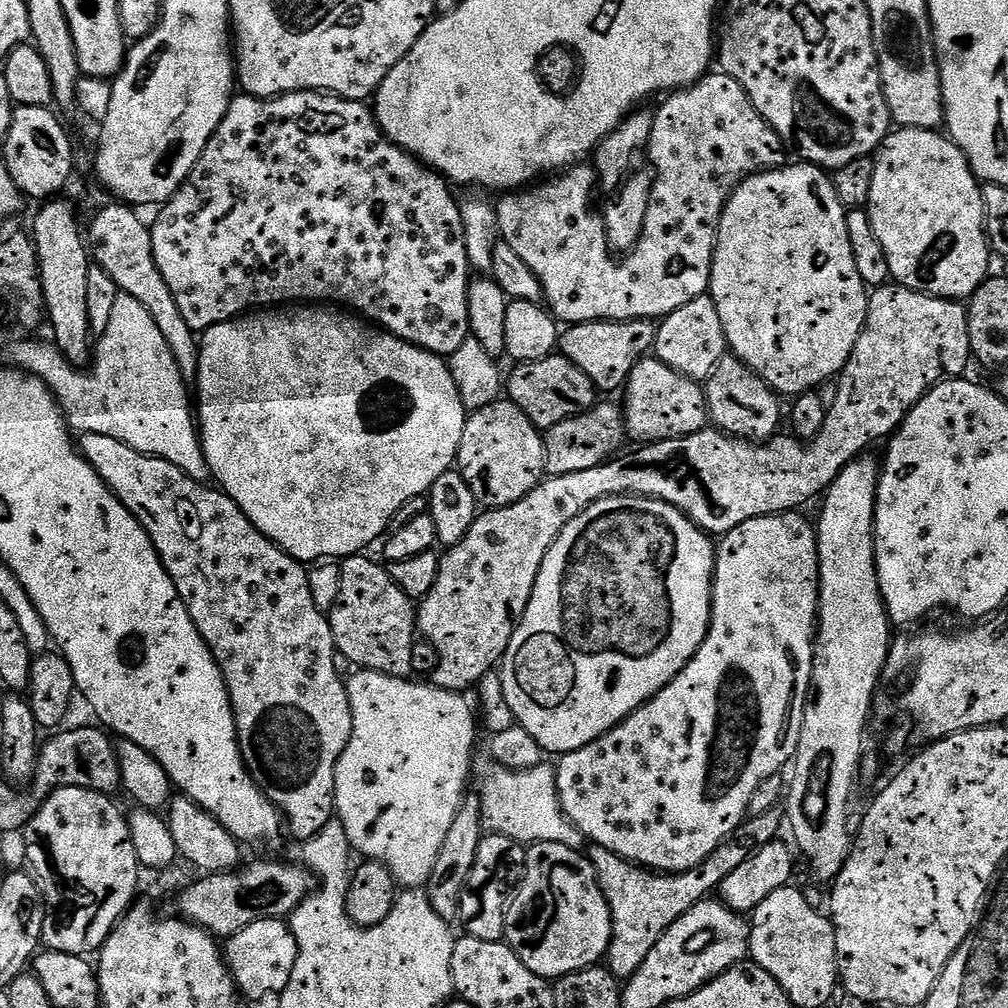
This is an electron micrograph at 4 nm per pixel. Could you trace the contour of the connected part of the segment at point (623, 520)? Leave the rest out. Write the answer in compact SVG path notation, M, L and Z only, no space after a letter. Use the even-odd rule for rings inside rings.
M607 496L594 503L574 522L570 522L558 534L554 546L546 554L542 566L538 570L538 578L534 582L534 594L526 606L526 614L522 614L519 624L514 630L514 638L510 638L510 646L506 650L498 673L505 691L506 700L513 710L513 718L530 734L545 753L563 754L582 750L590 742L602 738L610 730L614 730L634 710L638 710L650 698L654 698L679 672L698 654L702 642L708 633L712 617L712 579L716 569L717 545L712 544L713 537L691 518L673 504L665 500L657 500L654 496Z

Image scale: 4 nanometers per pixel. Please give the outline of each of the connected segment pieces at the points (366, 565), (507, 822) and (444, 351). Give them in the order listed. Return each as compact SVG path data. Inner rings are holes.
M368 554L347 557L341 564L336 601L327 613L337 653L360 670L411 677L418 641L417 605L394 582L391 571L383 563L375 564Z
M541 762L533 768L520 771L511 771L501 766L495 770L497 772L492 776L492 792L483 793L482 796L484 824L495 835L519 840L525 846L558 842L575 849L581 847L580 831L569 822L560 805L556 770L551 763L548 765L548 762Z
M291 92L285 96L267 98L236 94L226 110L226 118L222 118L218 130L214 130L206 150L202 150L202 158L198 158L186 182L159 209L160 217L151 221L154 260L158 262L158 270L162 270L162 278L166 278L166 286L170 286L170 294L174 294L174 302L178 302L178 310L182 310L182 318L186 318L186 322L197 334L203 334L207 328L213 328L227 320L235 320L241 314L264 310L269 306L291 306L297 302L331 302L333 305L355 310L361 317L367 318L373 325L392 333L400 340L433 352L435 356L447 358L454 354L454 350L458 350L458 346L462 346L462 342L470 338L470 265L460 205L457 197L452 197L451 190L453 191L449 181L440 173L432 171L424 161L417 160L412 153L399 148L388 139L376 120L375 111L367 103L343 100L342 97L327 92Z

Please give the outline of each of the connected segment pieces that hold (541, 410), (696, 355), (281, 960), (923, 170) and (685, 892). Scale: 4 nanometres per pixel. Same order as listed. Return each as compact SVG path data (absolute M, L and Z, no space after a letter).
M553 354L534 362L517 363L515 367L506 376L507 399L515 402L518 410L522 410L522 414L526 414L538 429L558 426L558 422L588 412L598 402L598 389L594 382L590 382L590 378L564 356Z
M711 295L694 298L694 302L678 306L678 310L659 321L654 345L655 359L672 365L694 381L707 381L728 351L726 330L722 326L722 317L718 315L718 306L712 301Z
M280 918L254 922L226 940L228 969L236 979L241 997L247 999L248 996L252 1000L264 1000L267 996L279 997L286 990L286 982L290 982L290 974L294 974L297 958L298 942L294 942L291 927Z
M897 127L880 144L874 159L874 186L870 186L866 211L878 242L882 242L882 250L886 250L891 279L903 288L926 292L929 296L942 296L957 302L971 298L978 286L989 279L990 245L984 222L982 184L964 151L943 131Z
M779 807L766 810L766 814L748 816L701 864L685 872L654 872L651 868L641 868L639 864L623 860L614 854L614 850L606 850L606 846L592 844L586 855L598 874L612 915L612 937L606 957L608 971L617 980L627 982L642 962L646 962L646 954L654 950L662 934L666 934L666 930L695 904L709 899L742 862L777 839L781 835L780 824L782 828L785 820L785 813Z

